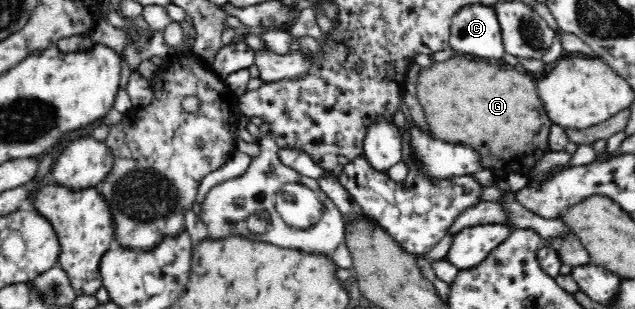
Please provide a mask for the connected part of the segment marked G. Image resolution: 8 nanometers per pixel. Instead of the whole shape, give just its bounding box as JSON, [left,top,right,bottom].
[415,55,553,179]

